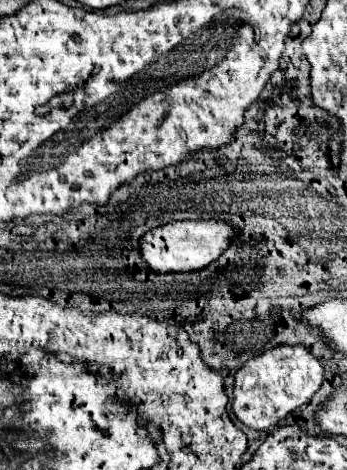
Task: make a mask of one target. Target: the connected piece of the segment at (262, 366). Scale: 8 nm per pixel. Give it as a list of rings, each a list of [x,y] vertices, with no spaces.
[[[280,345],[250,359],[236,371],[232,411],[246,427],[272,431],[286,415],[310,401],[322,381],[324,367],[304,345]]]

